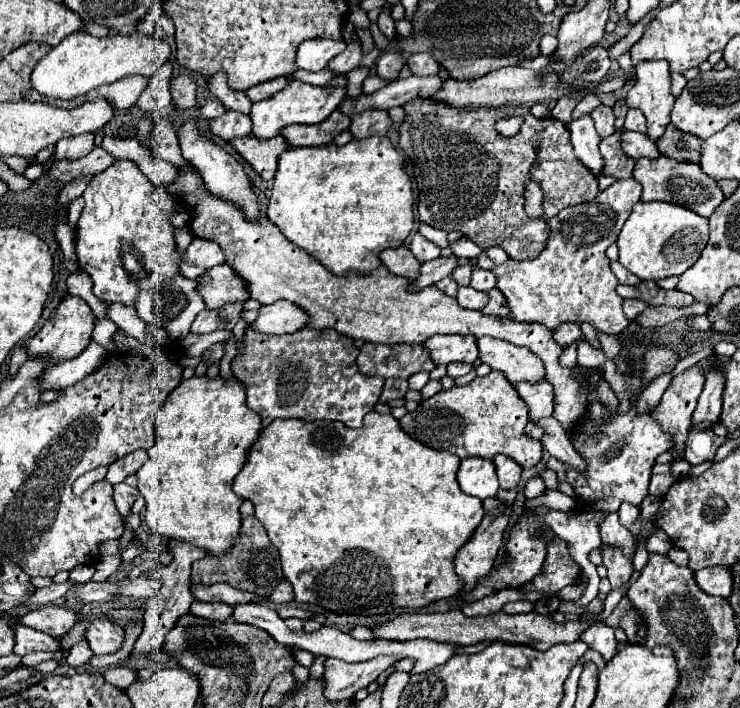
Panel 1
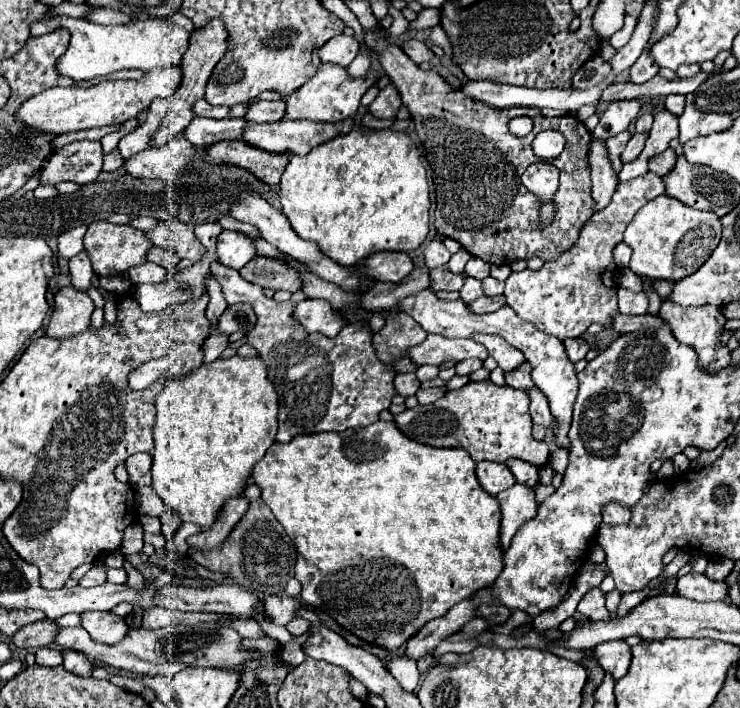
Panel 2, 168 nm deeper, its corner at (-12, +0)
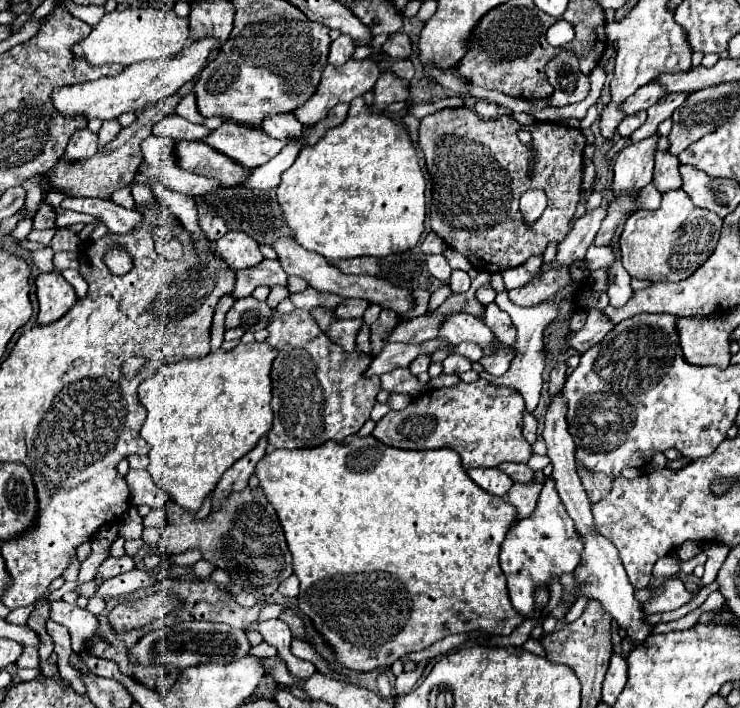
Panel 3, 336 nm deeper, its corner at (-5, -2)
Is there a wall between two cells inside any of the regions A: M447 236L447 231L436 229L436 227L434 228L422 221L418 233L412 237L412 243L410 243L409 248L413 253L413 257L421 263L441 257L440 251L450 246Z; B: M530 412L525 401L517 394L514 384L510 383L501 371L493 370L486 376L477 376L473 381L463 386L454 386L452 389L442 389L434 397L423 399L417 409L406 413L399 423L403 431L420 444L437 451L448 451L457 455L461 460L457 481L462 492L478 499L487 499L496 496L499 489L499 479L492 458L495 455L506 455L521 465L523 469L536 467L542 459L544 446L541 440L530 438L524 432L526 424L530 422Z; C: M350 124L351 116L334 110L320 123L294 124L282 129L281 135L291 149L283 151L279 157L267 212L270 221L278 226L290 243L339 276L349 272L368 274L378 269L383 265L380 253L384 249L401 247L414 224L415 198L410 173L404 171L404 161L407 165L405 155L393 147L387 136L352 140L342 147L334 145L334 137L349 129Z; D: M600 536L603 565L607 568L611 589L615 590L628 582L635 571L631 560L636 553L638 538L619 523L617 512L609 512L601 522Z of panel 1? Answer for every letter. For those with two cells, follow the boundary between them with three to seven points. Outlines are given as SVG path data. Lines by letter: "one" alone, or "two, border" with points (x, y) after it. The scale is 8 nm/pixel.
A: two, border (418, 233), (430, 240), (442, 248)
B: two, border (491, 459), (483, 456), (468, 456), (461, 460)
C: two, border (332, 143), (319, 146), (291, 147)
D: two, border (602, 544), (617, 547), (630, 560)

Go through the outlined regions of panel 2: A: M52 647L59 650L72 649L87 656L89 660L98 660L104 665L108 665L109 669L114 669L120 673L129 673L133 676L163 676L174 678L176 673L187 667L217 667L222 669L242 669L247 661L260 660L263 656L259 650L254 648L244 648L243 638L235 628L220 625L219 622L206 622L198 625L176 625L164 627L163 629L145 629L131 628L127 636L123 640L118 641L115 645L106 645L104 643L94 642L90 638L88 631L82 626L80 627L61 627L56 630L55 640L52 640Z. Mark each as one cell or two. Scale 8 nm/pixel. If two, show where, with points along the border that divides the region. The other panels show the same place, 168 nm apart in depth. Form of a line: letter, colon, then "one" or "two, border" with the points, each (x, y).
A: one

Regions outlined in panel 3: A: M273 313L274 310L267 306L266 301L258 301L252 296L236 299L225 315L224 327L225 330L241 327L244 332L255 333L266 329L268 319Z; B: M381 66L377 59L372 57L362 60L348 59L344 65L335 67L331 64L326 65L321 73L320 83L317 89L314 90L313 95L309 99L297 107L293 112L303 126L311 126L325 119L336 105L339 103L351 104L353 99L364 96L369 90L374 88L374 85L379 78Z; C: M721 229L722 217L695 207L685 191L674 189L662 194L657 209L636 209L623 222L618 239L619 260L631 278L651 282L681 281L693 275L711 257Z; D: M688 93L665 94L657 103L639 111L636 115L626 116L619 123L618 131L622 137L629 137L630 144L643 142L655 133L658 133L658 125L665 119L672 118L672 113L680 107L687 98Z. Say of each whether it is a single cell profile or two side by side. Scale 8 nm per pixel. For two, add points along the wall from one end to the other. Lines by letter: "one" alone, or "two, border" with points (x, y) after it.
A: one
B: one
C: one
D: two, border (646, 111), (644, 121), (629, 137)

